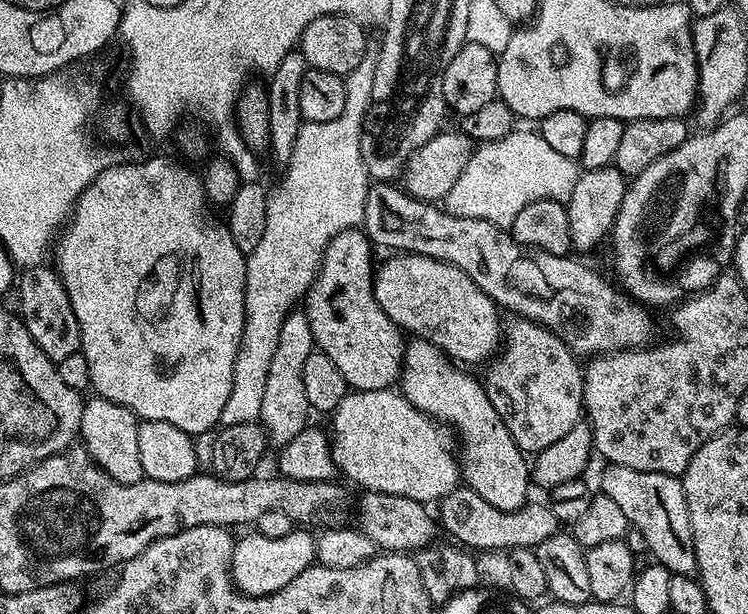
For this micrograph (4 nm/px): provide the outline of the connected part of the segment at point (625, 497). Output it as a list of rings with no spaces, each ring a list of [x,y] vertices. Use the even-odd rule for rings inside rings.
[[[608,464],[605,469],[600,476],[599,491],[606,498],[611,498],[622,510],[622,514],[626,514],[629,525],[646,537],[651,559],[673,576],[696,576],[696,551],[683,479],[646,470],[630,470],[630,466],[617,464]]]

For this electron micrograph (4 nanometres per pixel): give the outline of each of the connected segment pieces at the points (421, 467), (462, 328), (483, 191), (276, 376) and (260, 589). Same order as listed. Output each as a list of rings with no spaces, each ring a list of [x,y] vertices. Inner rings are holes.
[[[392,388],[369,392],[349,391],[335,412],[331,413],[330,420],[330,436],[334,441],[332,459],[337,469],[345,472],[360,490],[398,494],[402,498],[414,498],[421,502],[438,502],[461,483],[462,473],[449,429],[425,412],[418,411],[399,391]]]
[[[392,254],[389,257],[381,268],[379,265],[375,269],[372,285],[378,306],[382,306],[382,310],[400,329],[415,337],[429,340],[431,344],[441,348],[445,356],[455,358],[464,366],[483,365],[497,353],[502,338],[502,319],[496,314],[498,306],[470,277],[458,270],[458,266],[429,256]]]
[[[514,130],[503,140],[481,143],[473,151],[470,162],[466,162],[466,170],[462,170],[458,182],[454,182],[454,186],[442,201],[443,207],[450,215],[462,218],[482,218],[486,222],[496,224],[499,228],[507,229],[514,222],[514,218],[518,218],[522,206],[530,202],[535,200],[567,201],[568,195],[574,190],[574,182],[578,182],[580,177],[581,169],[577,161],[557,154],[547,144],[546,138],[540,136],[539,131],[520,131]]]
[[[303,310],[289,312],[286,322],[282,322],[282,331],[278,334],[278,346],[274,349],[274,358],[266,374],[266,390],[262,394],[262,406],[259,423],[263,424],[268,439],[273,445],[283,446],[290,438],[298,438],[304,428],[309,427],[310,409],[306,402],[306,385],[302,382],[302,366],[306,358],[316,348],[310,322]]]
[[[294,530],[286,538],[266,538],[258,531],[249,532],[249,536],[235,541],[230,561],[232,582],[245,596],[274,594],[316,563],[316,537],[311,531]]]

